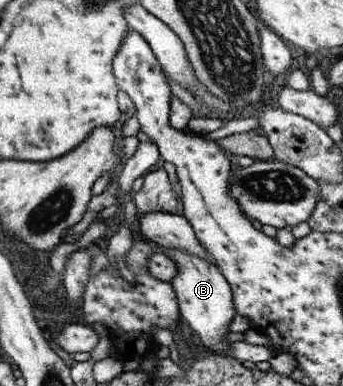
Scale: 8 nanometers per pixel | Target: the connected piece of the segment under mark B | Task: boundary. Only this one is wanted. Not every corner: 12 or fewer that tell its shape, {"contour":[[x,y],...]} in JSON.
{"contour":[[165,246],[181,319],[207,351],[228,356],[221,341],[235,313],[215,264]]}

